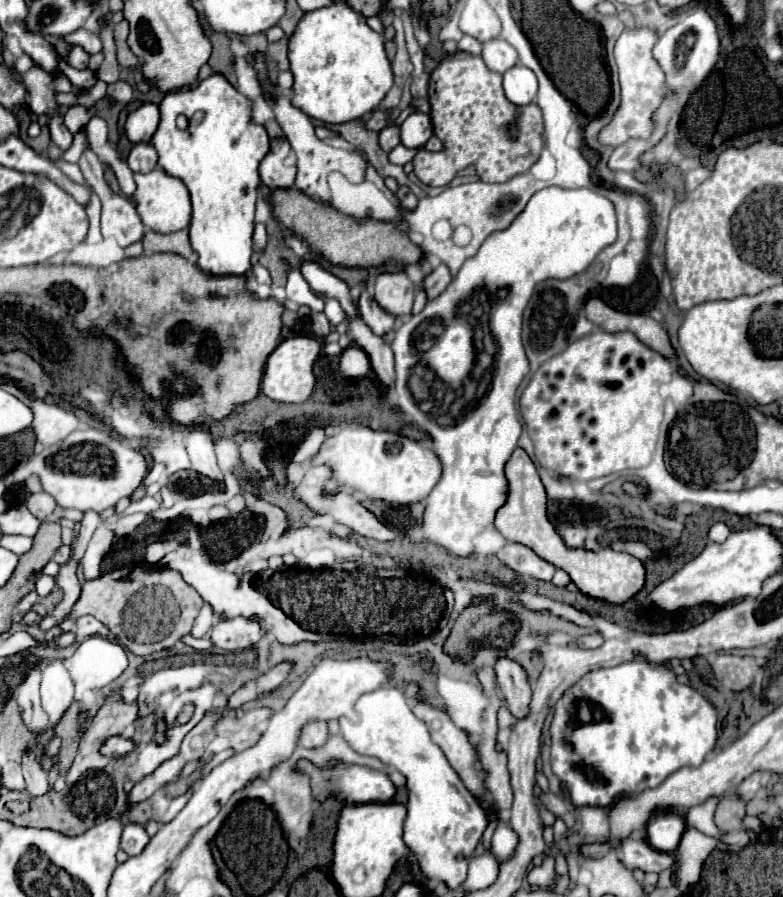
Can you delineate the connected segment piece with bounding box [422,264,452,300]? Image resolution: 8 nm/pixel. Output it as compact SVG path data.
M440 264L438 268L434 268L432 270L432 274L424 280L424 290L426 290L426 294L428 294L428 300L432 300L432 298L436 298L440 292L444 292L446 290L446 286L450 284L450 280L452 280L452 276L450 276L450 270L448 270L448 266L446 264Z

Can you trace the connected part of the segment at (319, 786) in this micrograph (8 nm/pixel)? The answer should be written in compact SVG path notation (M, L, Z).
M302 760L298 764L298 768L310 776L314 796L318 796L322 792L334 792L340 798L344 798L344 802L364 804L364 802L390 802L392 796L394 796L394 792L396 792L394 784L390 782L390 778L384 772L370 770L370 768L364 768L364 766L344 766L344 764L336 764L336 766L330 766L326 770L320 770L320 768L312 766L310 762Z

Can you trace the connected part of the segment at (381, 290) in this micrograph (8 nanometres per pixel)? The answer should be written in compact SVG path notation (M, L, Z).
M382 272L380 276L376 276L374 298L392 316L410 314L414 294L416 294L416 286L406 276L406 272Z

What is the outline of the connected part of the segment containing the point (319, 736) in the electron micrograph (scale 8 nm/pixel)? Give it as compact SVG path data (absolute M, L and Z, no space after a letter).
M310 722L300 732L300 746L304 746L304 748L320 748L320 746L326 744L328 736L330 736L330 732L328 732L326 722Z

